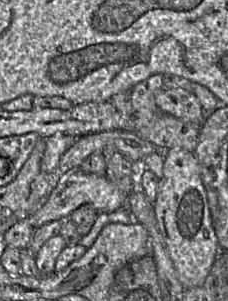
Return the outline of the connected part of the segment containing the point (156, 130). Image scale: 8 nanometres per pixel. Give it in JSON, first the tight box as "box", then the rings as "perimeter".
{"box":[126,74,200,153],"perimeter":[[[154,74],[126,91],[128,97],[131,98],[133,114],[136,118],[134,133],[152,142],[159,149],[182,149],[193,153],[198,144],[200,127],[162,111],[155,99],[155,91],[161,88],[163,88],[163,76]]]}

